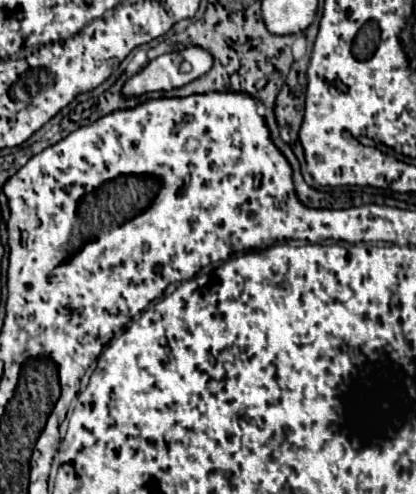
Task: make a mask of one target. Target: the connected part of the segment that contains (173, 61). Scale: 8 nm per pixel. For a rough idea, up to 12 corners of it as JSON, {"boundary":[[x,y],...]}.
{"boundary":[[199,47],[149,61],[123,85],[133,99],[171,91],[205,75],[213,57]]}

